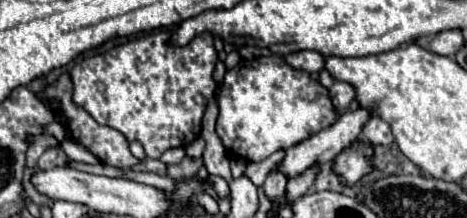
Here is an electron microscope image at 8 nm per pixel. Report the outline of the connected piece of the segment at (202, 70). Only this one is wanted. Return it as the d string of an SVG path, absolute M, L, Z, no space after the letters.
M168 29L148 33L72 67L72 101L100 125L118 129L128 141L140 141L152 159L160 159L172 147L188 147L200 137L204 109L216 91L212 73L218 53L210 33L194 37L184 47L172 45L170 35Z

